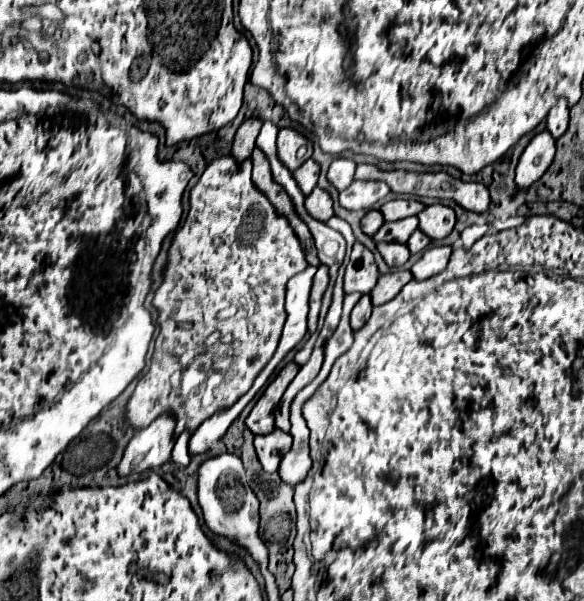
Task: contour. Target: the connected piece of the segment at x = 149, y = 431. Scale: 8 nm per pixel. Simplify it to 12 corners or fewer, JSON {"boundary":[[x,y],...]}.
{"boundary":[[162,414],[128,442],[118,464],[120,478],[132,474],[138,454],[168,464],[174,418]]}

